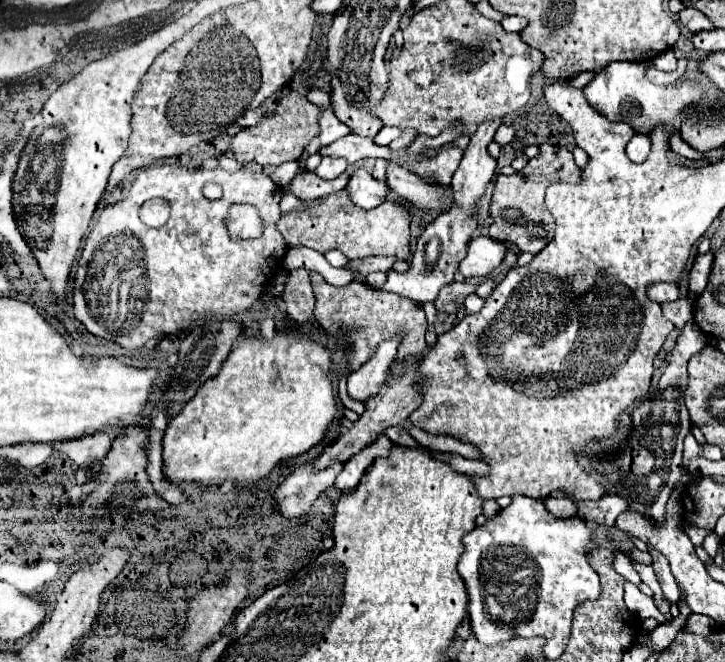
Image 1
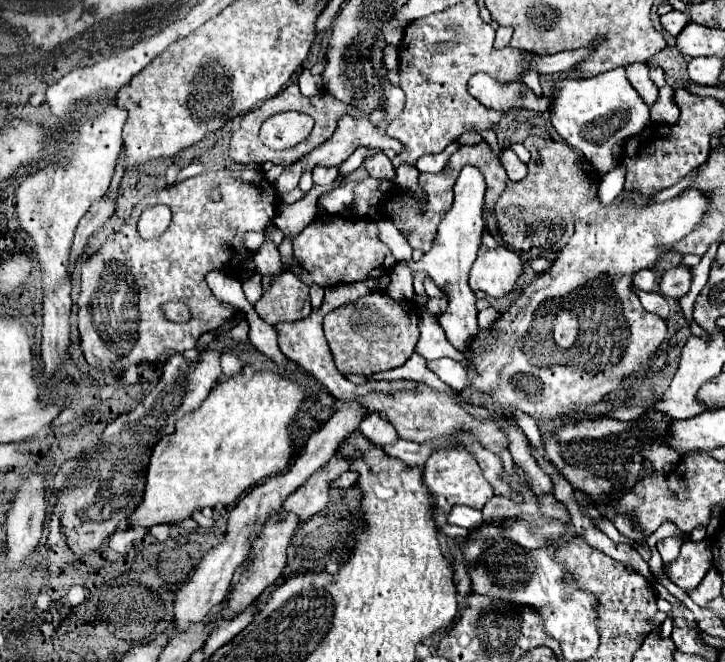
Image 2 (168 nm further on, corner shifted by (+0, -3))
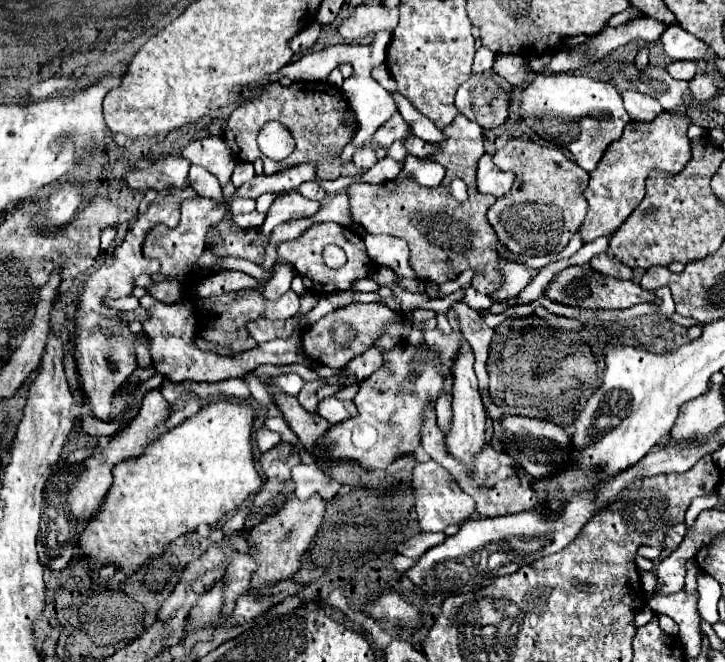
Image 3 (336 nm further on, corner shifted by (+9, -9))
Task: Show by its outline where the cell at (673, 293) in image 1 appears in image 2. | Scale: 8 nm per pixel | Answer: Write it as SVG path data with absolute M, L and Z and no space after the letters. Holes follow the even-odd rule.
M645 268L645 270L639 270L637 274L633 274L633 284L635 284L639 290L651 292L651 290L655 288L655 284L657 284L657 278L655 278L655 274L653 274L649 268Z

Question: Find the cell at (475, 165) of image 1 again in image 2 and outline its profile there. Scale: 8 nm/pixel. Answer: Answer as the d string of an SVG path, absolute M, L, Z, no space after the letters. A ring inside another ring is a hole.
M465 166L455 182L453 208L445 214L445 218L439 224L433 248L419 262L408 261L412 272L427 272L435 282L435 286L439 286L447 294L449 306L438 316L438 321L447 340L459 352L469 352L469 342L479 332L477 308L475 308L477 298L475 292L469 288L469 270L477 258L477 250L481 246L481 236L483 236L483 196L485 196L485 178L481 178L481 172L477 168Z

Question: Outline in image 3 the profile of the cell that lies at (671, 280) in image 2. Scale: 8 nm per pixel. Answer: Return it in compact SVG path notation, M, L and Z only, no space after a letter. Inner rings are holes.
M586 266L564 268L546 286L546 296L550 300L562 302L562 304L570 304L570 296L572 296L576 300L576 304L584 306L584 308L630 308L634 304L654 302L658 298L654 290L644 290L634 282L624 282L624 280L614 280L614 278L608 278L608 276L600 276L592 268L588 268L588 276L586 276Z

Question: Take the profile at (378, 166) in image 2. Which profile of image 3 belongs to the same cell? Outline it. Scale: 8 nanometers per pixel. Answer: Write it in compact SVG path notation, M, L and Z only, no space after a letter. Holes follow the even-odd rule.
M358 148L356 154L354 154L354 158L352 158L352 162L354 162L360 170L370 170L378 160L376 160L374 150L370 150L370 148Z

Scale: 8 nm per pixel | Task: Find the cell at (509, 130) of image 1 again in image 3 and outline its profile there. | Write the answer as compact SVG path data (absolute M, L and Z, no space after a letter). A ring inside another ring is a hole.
M410 136L406 140L406 150L412 154L412 156L420 156L420 158L426 158L430 154L434 154L438 150L438 144L436 142L426 142L422 138L416 138L416 136Z

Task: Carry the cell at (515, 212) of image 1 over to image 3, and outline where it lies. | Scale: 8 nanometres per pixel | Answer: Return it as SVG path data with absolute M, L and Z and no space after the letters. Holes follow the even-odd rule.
M518 138L510 140L502 150L496 150L494 164L516 174L512 190L498 198L488 210L488 220L498 234L498 240L516 256L548 256L562 252L584 222L588 210L588 202L584 200L584 190L590 178L588 172L558 148L546 148ZM546 206L558 208L562 220L546 220L546 210L542 210Z

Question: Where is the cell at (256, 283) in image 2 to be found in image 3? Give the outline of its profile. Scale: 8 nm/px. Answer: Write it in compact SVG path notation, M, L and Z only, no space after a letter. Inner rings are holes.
M288 192L282 194L280 198L276 198L276 202L270 206L268 216L262 224L262 234L270 236L270 232L274 230L274 226L290 220L290 218L308 218L314 216L320 210L320 202L308 200L304 196L300 196L298 192Z

